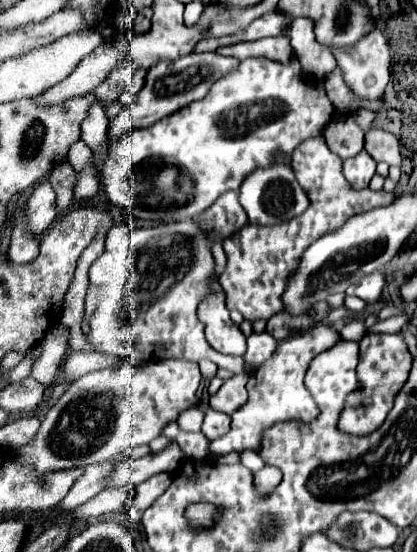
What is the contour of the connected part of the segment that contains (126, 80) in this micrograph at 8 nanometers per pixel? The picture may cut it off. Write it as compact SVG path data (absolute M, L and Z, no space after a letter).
M125 57L107 75L107 79L99 87L95 87L91 93L103 103L111 103L111 101L117 101L123 91L131 91L133 95L137 95L143 83L145 83L145 69L135 67L133 59Z

